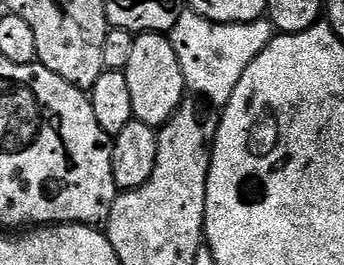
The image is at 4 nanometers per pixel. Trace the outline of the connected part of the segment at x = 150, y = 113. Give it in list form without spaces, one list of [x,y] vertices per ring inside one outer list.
[[[141,33],[135,38],[130,61],[122,70],[130,87],[130,103],[134,103],[133,118],[153,127],[164,125],[186,99],[186,86],[178,55],[174,55],[171,40],[163,33]]]

